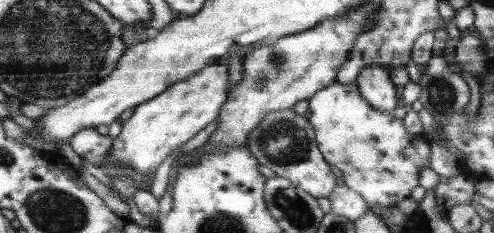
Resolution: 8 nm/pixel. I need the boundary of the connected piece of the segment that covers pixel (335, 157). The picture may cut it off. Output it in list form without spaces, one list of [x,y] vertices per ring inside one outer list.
[[[333,83],[309,98],[304,114],[317,133],[327,163],[343,174],[345,186],[357,191],[369,207],[394,208],[417,187],[423,165],[430,164],[430,144],[422,134],[411,134],[391,112],[371,107],[356,83]]]

